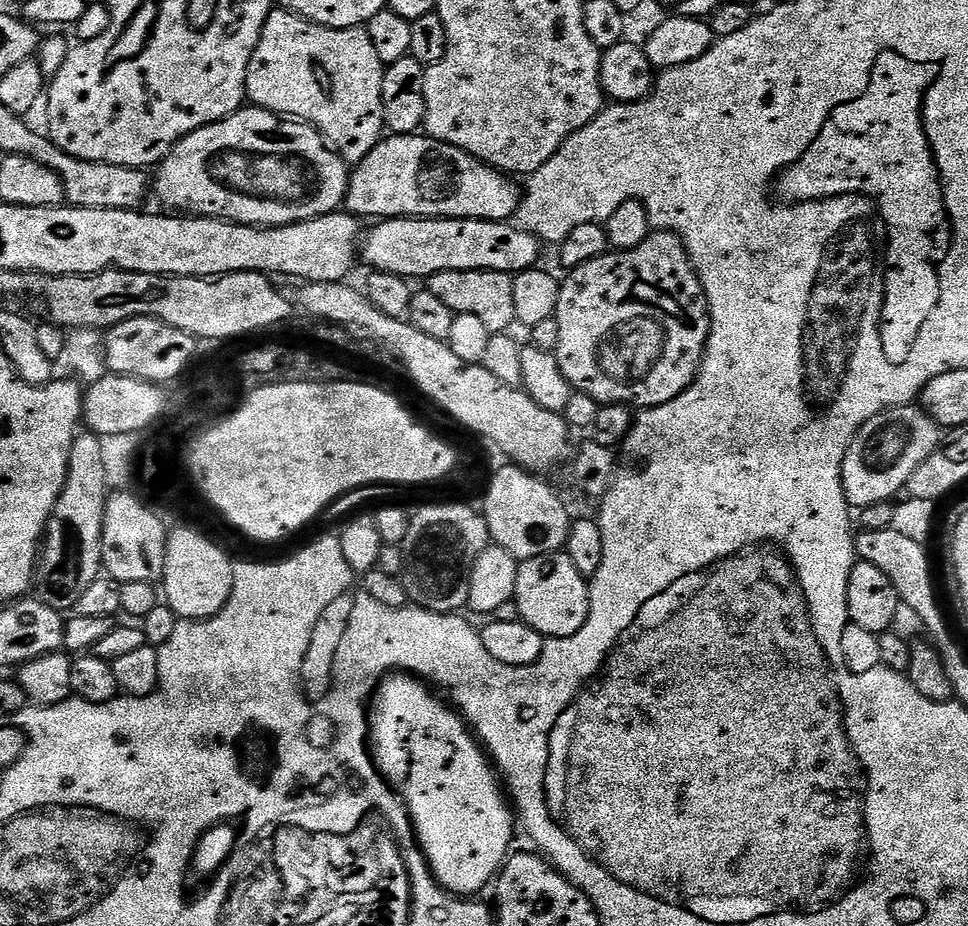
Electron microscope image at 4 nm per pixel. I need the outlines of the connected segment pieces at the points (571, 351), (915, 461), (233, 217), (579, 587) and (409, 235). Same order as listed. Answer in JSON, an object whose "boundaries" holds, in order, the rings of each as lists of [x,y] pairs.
{"boundaries":[[[[659,230],[653,231],[648,235],[642,243],[638,246],[634,246],[634,250],[626,250],[625,252],[618,252],[615,250],[609,250],[604,255],[594,258],[590,262],[586,262],[582,266],[571,269],[567,273],[568,277],[563,277],[560,285],[560,293],[558,294],[558,306],[556,307],[556,321],[558,322],[558,350],[554,353],[558,366],[562,370],[562,374],[566,378],[566,382],[572,389],[577,392],[585,392],[586,395],[592,396],[596,403],[603,405],[623,404],[627,406],[635,406],[637,409],[643,410],[646,408],[657,408],[662,406],[666,402],[670,402],[674,398],[678,398],[684,391],[686,391],[693,382],[696,381],[696,373],[700,370],[700,364],[704,361],[704,350],[708,347],[708,325],[710,323],[708,318],[708,300],[704,296],[704,289],[700,287],[700,277],[696,275],[689,259],[688,251],[684,249],[684,244],[680,241],[680,237],[675,236],[672,232],[661,232]]],[[[920,406],[888,408],[867,420],[850,442],[842,462],[842,486],[849,509],[859,510],[895,501],[905,491],[914,470],[941,447],[940,435],[940,425]]],[[[244,106],[241,107],[240,111],[232,113],[231,116],[226,117],[224,120],[219,120],[218,122],[214,122],[213,124],[206,125],[205,128],[199,128],[198,130],[194,130],[188,135],[186,138],[182,138],[180,141],[176,143],[175,148],[172,149],[171,152],[168,153],[167,156],[164,157],[163,160],[160,161],[158,165],[158,171],[160,173],[157,174],[156,180],[154,176],[154,196],[157,196],[158,199],[161,200],[162,203],[165,204],[165,209],[168,210],[179,210],[184,214],[191,214],[194,216],[198,216],[201,218],[211,218],[214,220],[228,220],[232,224],[251,224],[257,228],[281,228],[283,224],[297,224],[298,222],[302,222],[303,220],[313,220],[314,218],[318,218],[319,216],[324,216],[327,212],[335,212],[337,209],[341,207],[345,203],[346,197],[348,195],[348,177],[350,175],[350,168],[345,161],[341,160],[339,155],[329,145],[326,143],[323,136],[320,135],[319,132],[316,131],[315,128],[312,127],[311,124],[303,123],[295,118],[281,118],[276,115],[274,112],[268,112],[265,108],[258,108],[255,106]]],[[[567,551],[542,554],[538,558],[519,561],[518,582],[515,601],[520,618],[546,638],[573,636],[582,630],[588,617],[589,581],[578,574],[574,562],[570,562]]],[[[388,218],[380,224],[372,233],[365,235],[362,240],[362,260],[369,264],[369,269],[378,272],[393,272],[395,276],[403,276],[405,278],[413,278],[412,276],[421,276],[427,278],[436,272],[507,272],[515,274],[517,272],[525,272],[526,269],[533,267],[537,263],[536,260],[540,256],[541,241],[537,239],[531,231],[523,230],[519,232],[513,225],[508,222],[497,222],[495,220],[446,220],[443,218]]]]}

